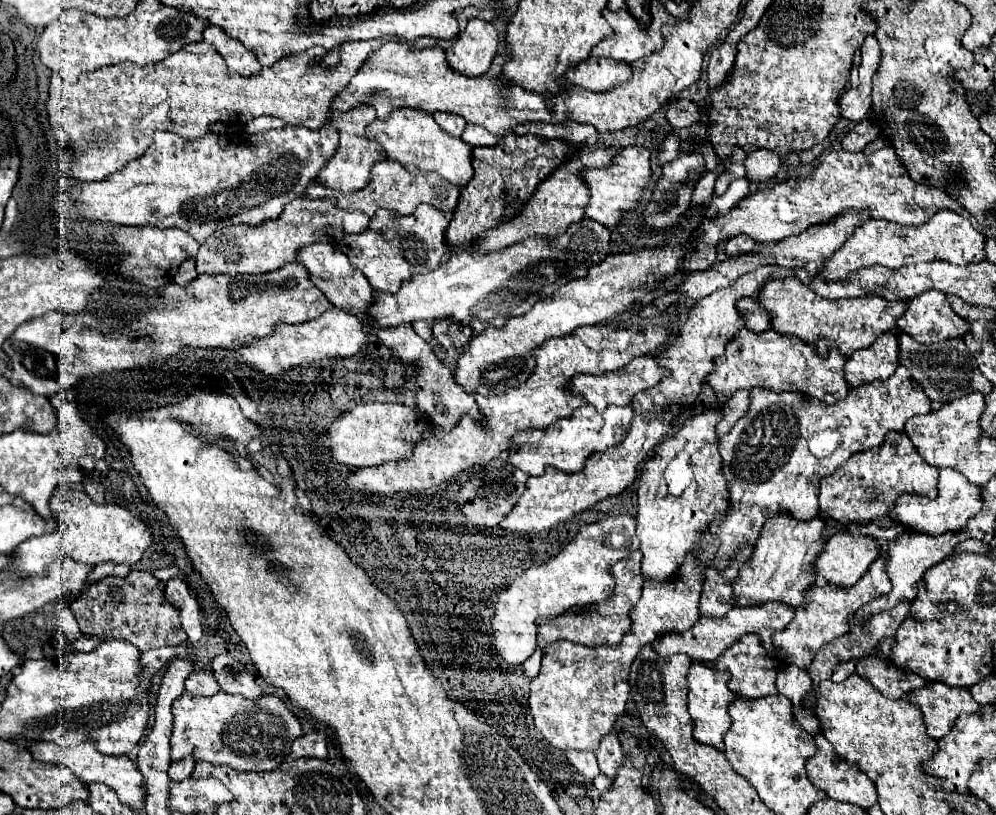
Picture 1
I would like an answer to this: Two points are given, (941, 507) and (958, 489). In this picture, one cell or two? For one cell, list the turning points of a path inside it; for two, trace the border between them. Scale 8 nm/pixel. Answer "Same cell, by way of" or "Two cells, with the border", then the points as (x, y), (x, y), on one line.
Same cell, by way of (947, 496)

